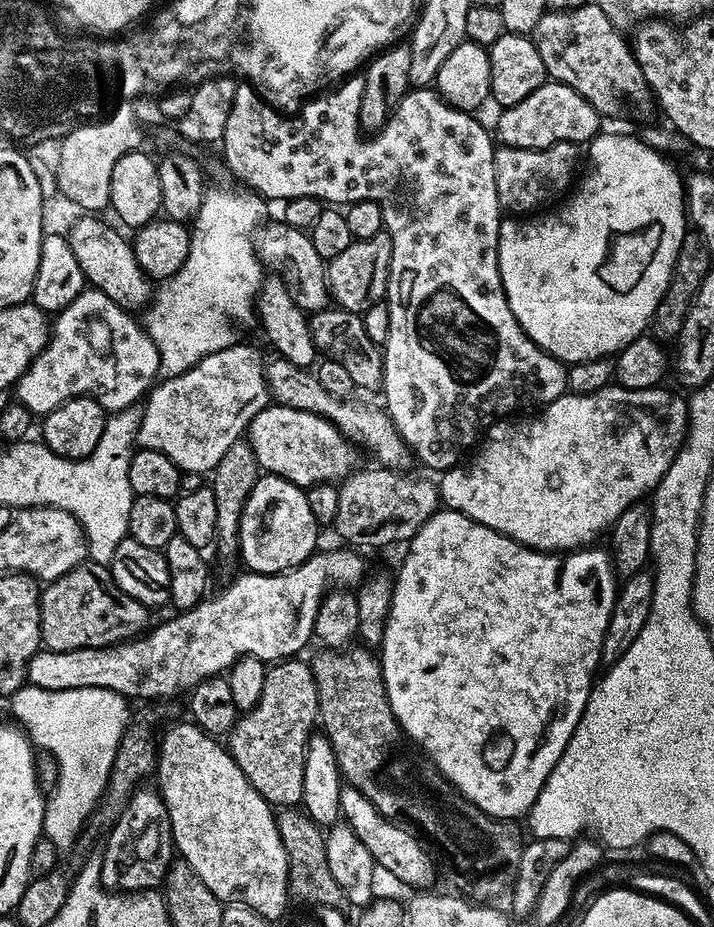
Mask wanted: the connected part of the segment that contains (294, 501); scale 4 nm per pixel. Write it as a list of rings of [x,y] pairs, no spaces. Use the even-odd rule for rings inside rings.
[[[264,474],[254,490],[250,490],[250,498],[242,510],[238,556],[244,559],[243,567],[250,572],[263,572],[266,576],[289,572],[317,551],[316,531],[318,525],[310,510],[307,491],[280,476]]]

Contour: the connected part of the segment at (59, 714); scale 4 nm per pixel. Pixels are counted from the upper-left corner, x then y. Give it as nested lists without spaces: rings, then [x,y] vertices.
[[[25,686],[12,693],[10,703],[12,703],[12,712],[21,720],[19,723],[28,739],[37,749],[45,748],[56,759],[56,793],[47,797],[44,806],[43,835],[54,841],[57,848],[67,850],[79,838],[84,823],[91,816],[93,819],[94,813],[99,809],[108,791],[108,780],[112,777],[114,758],[118,754],[124,729],[130,723],[129,697],[98,686],[86,686],[78,690],[46,690]]]

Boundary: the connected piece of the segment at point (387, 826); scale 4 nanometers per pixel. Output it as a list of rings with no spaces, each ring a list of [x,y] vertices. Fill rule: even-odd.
[[[345,786],[340,795],[340,814],[343,823],[349,824],[354,834],[358,834],[358,839],[366,845],[366,850],[370,850],[370,854],[383,871],[385,868],[394,879],[409,884],[412,890],[428,890],[435,885],[432,884],[436,880],[436,868],[432,865],[433,853],[428,853],[423,848],[425,845],[421,837],[390,822],[376,809],[374,802],[366,798],[366,794],[362,794],[357,788]]]

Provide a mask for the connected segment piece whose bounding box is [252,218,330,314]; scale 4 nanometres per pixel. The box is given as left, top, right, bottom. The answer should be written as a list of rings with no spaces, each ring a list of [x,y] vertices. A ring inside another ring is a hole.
[[[269,219],[256,227],[252,236],[252,245],[256,251],[256,259],[261,265],[273,264],[285,286],[290,290],[290,298],[305,312],[311,314],[329,307],[328,269],[326,261],[314,250],[311,235],[305,229],[295,228],[284,223],[283,219]]]

